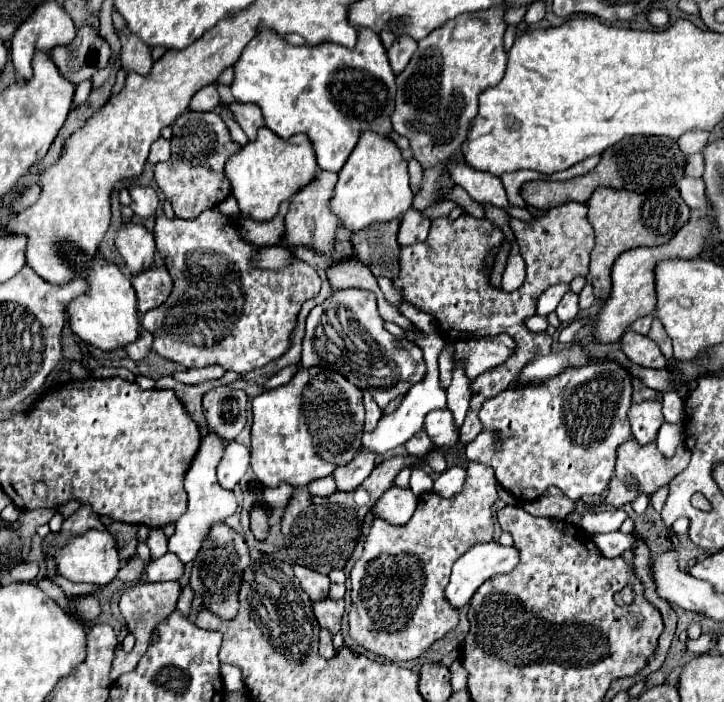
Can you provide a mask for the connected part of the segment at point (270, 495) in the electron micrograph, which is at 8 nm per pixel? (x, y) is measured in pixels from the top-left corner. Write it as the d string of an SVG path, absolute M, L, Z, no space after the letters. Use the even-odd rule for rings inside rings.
M280 483L280 487L274 487L274 489L264 489L266 501L278 509L284 509L288 505L290 495L292 495L292 487L288 487L286 483Z

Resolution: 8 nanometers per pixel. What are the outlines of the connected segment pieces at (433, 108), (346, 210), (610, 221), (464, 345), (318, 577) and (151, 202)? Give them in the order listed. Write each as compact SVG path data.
M500 5L450 19L418 41L410 63L396 77L398 93L392 129L408 137L412 155L420 161L422 169L446 161L460 149L468 125L476 117L478 95L504 77L508 63L502 43L504 31L504 7Z
M364 131L338 173L338 183L330 201L336 217L350 233L356 233L372 223L384 223L404 215L412 207L412 199L414 195L408 185L408 161L402 157L400 147L390 137L376 131Z
M600 187L588 199L588 221L594 229L596 245L590 257L590 273L594 295L606 299L610 295L610 269L622 251L634 247L656 247L672 239L672 235L690 219L690 207L684 203L676 187L668 187L650 195L640 195L634 191L616 191L610 187Z
M508 335L460 339L456 341L456 349L452 353L452 367L456 369L462 365L464 375L468 375L468 379L476 379L486 369L504 363L512 355L514 345L514 339Z
M294 565L294 571L296 571L300 585L310 595L312 601L320 601L320 599L328 597L328 587L330 587L328 575L322 575L322 573L308 569L308 567L302 567L302 565Z
M128 185L128 193L132 197L132 209L140 219L146 217L154 217L156 215L156 207L158 207L158 197L156 191L152 187L144 187L144 185Z

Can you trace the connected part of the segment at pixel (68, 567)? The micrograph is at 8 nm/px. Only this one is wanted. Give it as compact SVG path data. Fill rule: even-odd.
M88 529L82 535L74 535L64 543L64 547L54 547L48 551L48 555L56 563L56 571L70 579L72 583L92 583L98 587L108 585L118 569L120 569L120 557L118 557L118 547L116 547L116 537L110 531L98 531L98 529Z

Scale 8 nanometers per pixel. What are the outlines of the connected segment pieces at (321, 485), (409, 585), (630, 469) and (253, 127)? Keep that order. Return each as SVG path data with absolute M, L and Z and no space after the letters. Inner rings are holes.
M322 477L322 479L314 479L310 485L308 485L310 493L312 495L318 495L318 497L328 497L332 495L336 489L334 489L334 483L332 483L332 477Z
M470 461L462 491L450 499L436 497L436 493L424 493L408 525L392 527L382 519L374 519L364 541L362 557L350 571L350 637L360 647L388 661L412 661L458 625L458 611L448 607L444 587L448 585L450 569L458 557L476 543L492 541L492 505L498 499L494 489L494 471L488 465ZM364 613L384 613L392 615L392 619L372 619L364 629Z
M628 439L626 443L622 443L618 447L618 453L616 453L616 469L614 469L614 475L610 479L610 493L606 497L606 503L612 505L612 507L622 507L626 503L632 503L642 493L652 495L662 485L668 485L676 477L676 473L680 473L690 463L690 458L691 452L686 449L685 444L679 445L674 457L668 459L668 457L664 457L658 451L656 443L638 445L634 439Z
M230 103L230 105L226 105L226 109L238 121L238 125L246 133L248 141L252 141L256 137L256 131L264 125L264 117L260 115L260 107L254 107L252 103Z

